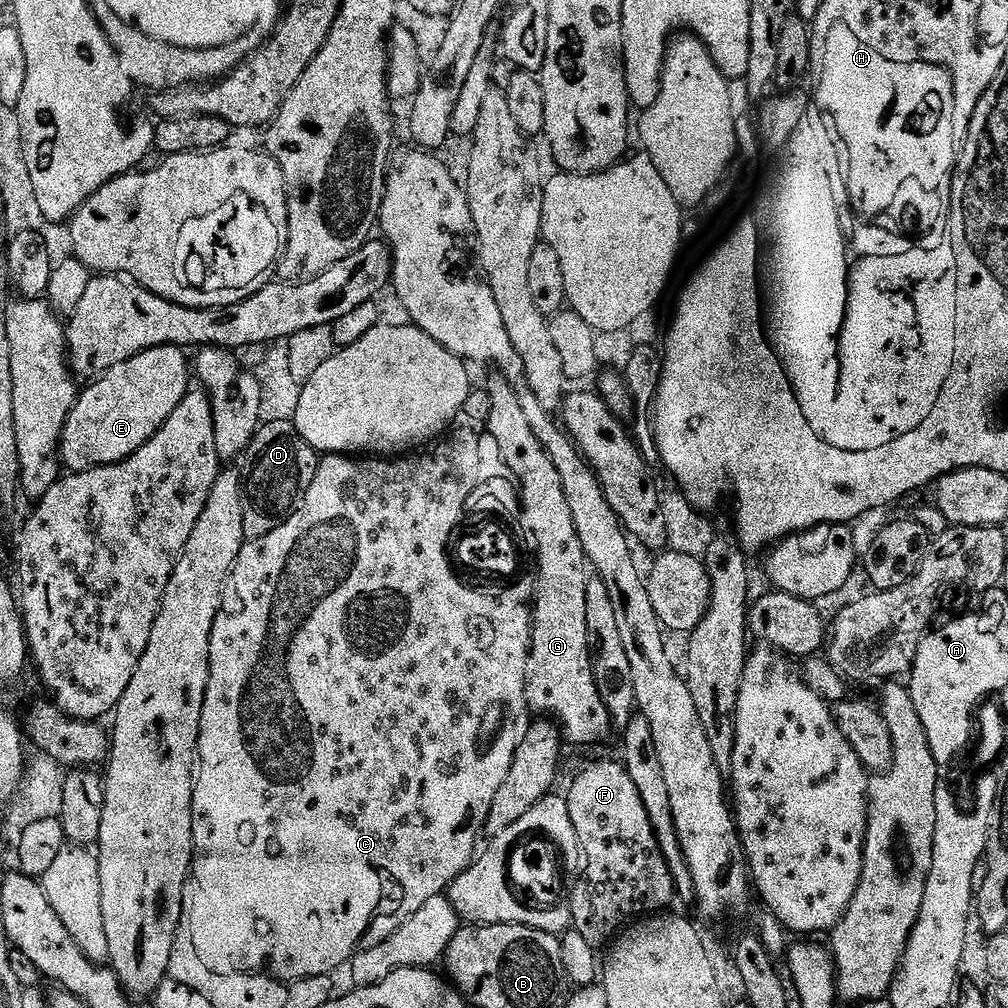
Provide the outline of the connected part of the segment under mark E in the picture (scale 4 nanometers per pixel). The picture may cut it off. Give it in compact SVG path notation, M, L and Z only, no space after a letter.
M173 344L158 346L146 350L142 354L134 354L126 362L118 362L118 366L110 366L110 370L100 373L91 381L88 389L81 391L76 397L76 404L70 410L70 414L64 423L64 429L60 435L60 447L58 459L69 473L85 472L87 468L101 468L107 464L117 464L134 450L138 450L150 438L154 438L156 431L178 410L182 398L188 395L190 385L190 360L186 357L185 349L175 348Z

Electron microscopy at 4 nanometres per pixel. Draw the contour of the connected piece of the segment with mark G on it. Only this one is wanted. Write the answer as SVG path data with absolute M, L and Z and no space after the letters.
M492 374L492 377L488 380L488 384L486 384L486 391L490 394L490 418L486 425L486 431L492 435L492 440L496 443L496 448L500 451L500 456L504 459L505 466L509 468L507 471L510 473L511 479L518 485L518 499L524 531L534 541L534 595L530 605L532 609L532 649L528 651L528 665L526 666L526 671L528 672L528 706L533 713L541 712L544 715L541 717L551 718L555 721L562 733L563 739L567 743L569 740L572 744L596 744L599 740L607 738L608 731L613 731L614 725L612 715L608 712L606 702L596 685L596 670L588 643L588 631L586 630L586 586L590 579L590 565L582 550L582 542L576 533L574 518L570 514L570 506L566 503L566 494L562 490L562 478L558 478L558 470L554 470L554 462L538 442L534 430L530 430L530 422L526 422L526 414L522 414L522 406L516 401L516 392L512 388L512 384L508 380L505 380L503 376Z

